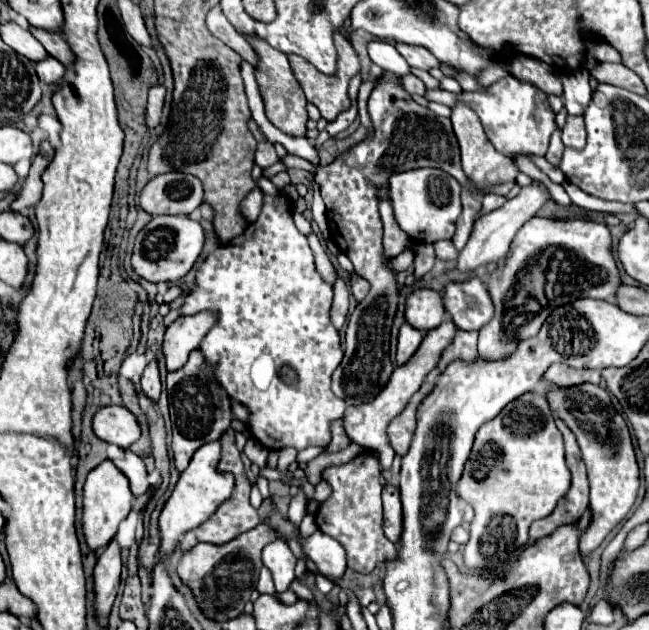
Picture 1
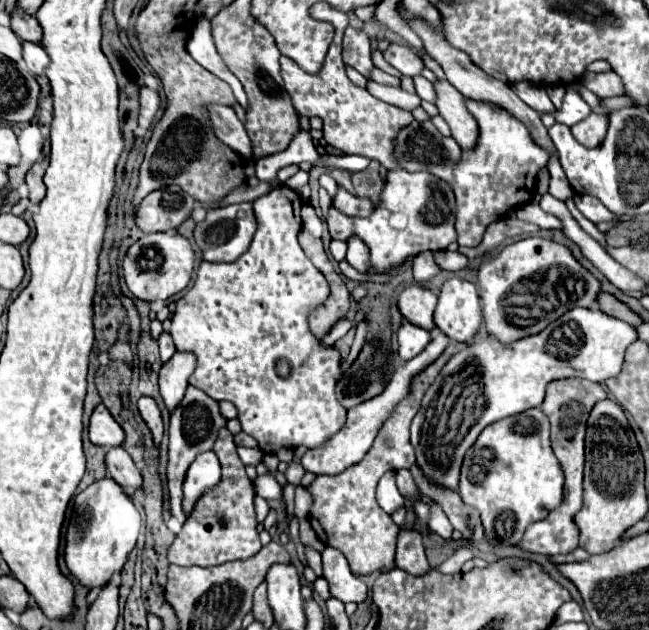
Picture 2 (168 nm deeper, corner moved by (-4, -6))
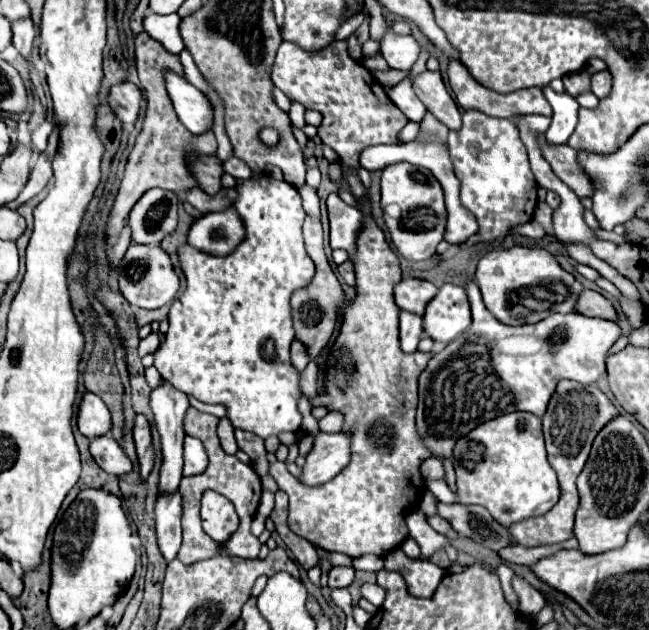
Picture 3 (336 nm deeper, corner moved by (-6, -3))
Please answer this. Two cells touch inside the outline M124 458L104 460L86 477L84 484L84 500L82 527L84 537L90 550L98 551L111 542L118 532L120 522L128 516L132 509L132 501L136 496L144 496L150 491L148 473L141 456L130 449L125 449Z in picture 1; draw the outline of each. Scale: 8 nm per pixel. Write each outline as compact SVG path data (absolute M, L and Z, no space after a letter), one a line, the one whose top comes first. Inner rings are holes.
M125 449L124 458L114 460L114 465L120 469L125 477L130 481L132 494L136 496L144 496L150 491L148 484L148 473L144 461L141 456L137 456L130 449Z
M104 460L87 476L86 484L83 487L82 527L88 547L90 550L98 551L99 548L107 546L116 536L120 522L128 516L132 509L132 501L135 496L131 492L130 481L112 460Z

